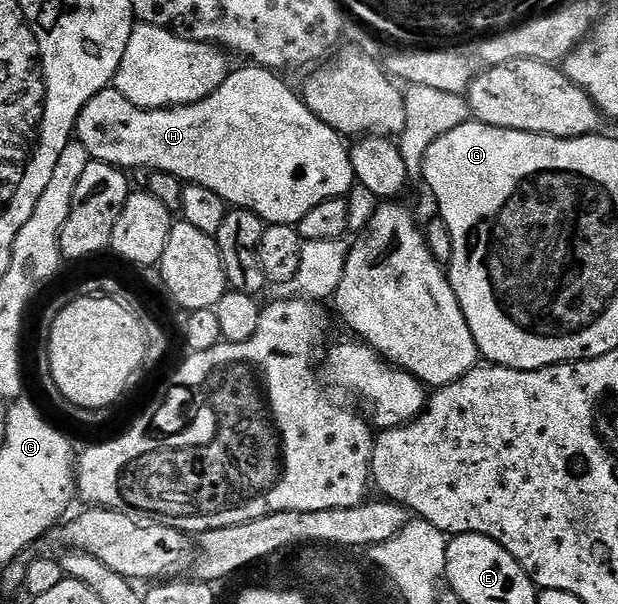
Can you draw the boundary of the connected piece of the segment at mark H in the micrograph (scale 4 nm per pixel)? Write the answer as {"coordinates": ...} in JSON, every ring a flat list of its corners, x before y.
{"coordinates":[[257,67,246,68,250,69,235,68,231,71,224,79,224,83,220,83,220,87,216,87,216,91,212,91,212,95,208,95,191,105,177,105,171,109,141,109,132,103,128,103,128,99,124,99,124,95,120,95,117,89,113,87,101,89,82,108,82,114,78,116,77,140,82,142,82,145,90,153,93,160,103,161,109,165,117,165,123,171,133,171,136,169,168,171,168,175,176,175,183,183,208,187,208,191,216,191,216,195,220,195,220,199,224,199,227,206,252,211,266,225,297,226,298,221,304,219,304,215,308,215,308,211,312,211,312,207,316,207,316,203,324,203,324,199,332,199,333,197,346,197,350,190,354,188,356,178,354,168,350,162,350,149,348,145,342,142,345,140,343,140,335,129,328,127,319,117,312,115,312,111,308,111,308,107,302,101,301,96,295,90,293,93,278,78,281,76,277,72]]}

